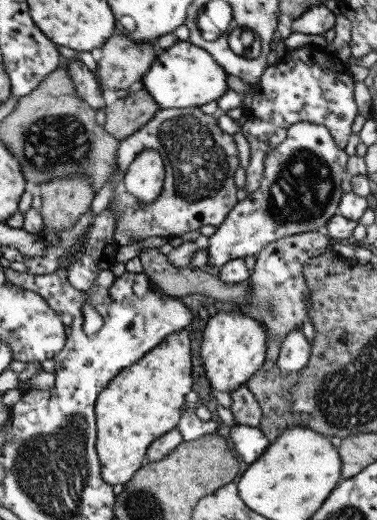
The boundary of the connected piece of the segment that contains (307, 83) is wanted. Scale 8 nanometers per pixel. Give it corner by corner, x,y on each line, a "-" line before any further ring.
308,46
290,51
284,61
269,66
254,85
254,97
250,107
244,108
246,123
240,131
251,147
250,162
245,168
245,192
254,192
260,187
266,153
285,140
287,131
294,123
304,121
324,125
336,145
344,150
358,114
354,85
348,64
331,62
331,55
327,55
325,50

